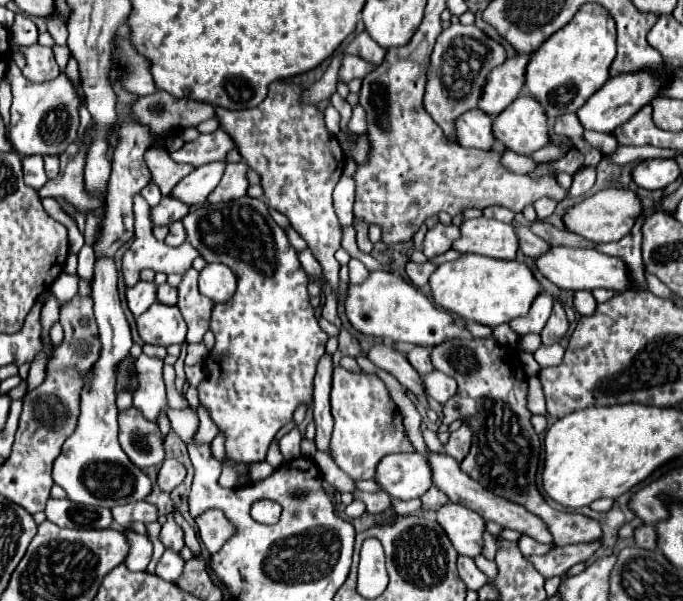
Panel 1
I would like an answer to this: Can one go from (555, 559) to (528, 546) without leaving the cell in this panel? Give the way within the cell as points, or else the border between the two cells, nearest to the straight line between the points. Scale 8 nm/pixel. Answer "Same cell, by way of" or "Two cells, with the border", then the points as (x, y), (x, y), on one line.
Two cells, with the border (528, 558), (531, 555), (544, 555), (545, 553), (551, 551), (551, 549), (554, 549), (554, 546)

